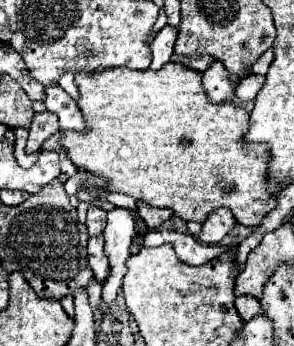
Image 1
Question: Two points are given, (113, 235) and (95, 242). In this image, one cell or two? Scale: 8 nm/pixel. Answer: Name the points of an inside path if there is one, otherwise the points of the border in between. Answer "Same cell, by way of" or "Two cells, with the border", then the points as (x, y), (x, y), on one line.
Two cells, with the border (102, 284), (104, 283), (104, 280), (108, 277), (109, 272), (108, 259), (106, 258), (104, 252), (105, 242), (103, 239), (103, 235)

